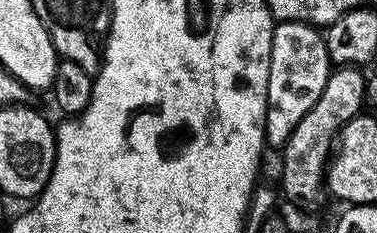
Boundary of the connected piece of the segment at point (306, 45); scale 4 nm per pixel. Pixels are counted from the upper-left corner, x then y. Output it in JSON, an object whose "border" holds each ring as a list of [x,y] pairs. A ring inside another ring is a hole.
{"border":[[[298,19],[278,22],[271,37],[271,69],[265,94],[265,141],[270,148],[284,148],[295,125],[319,101],[331,70],[325,36],[314,24]]]}

